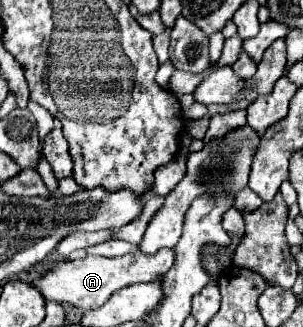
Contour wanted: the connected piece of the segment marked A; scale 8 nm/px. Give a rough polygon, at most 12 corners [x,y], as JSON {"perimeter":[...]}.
{"perimeter":[[174,249],[56,263],[32,285],[84,311],[174,263]]}

